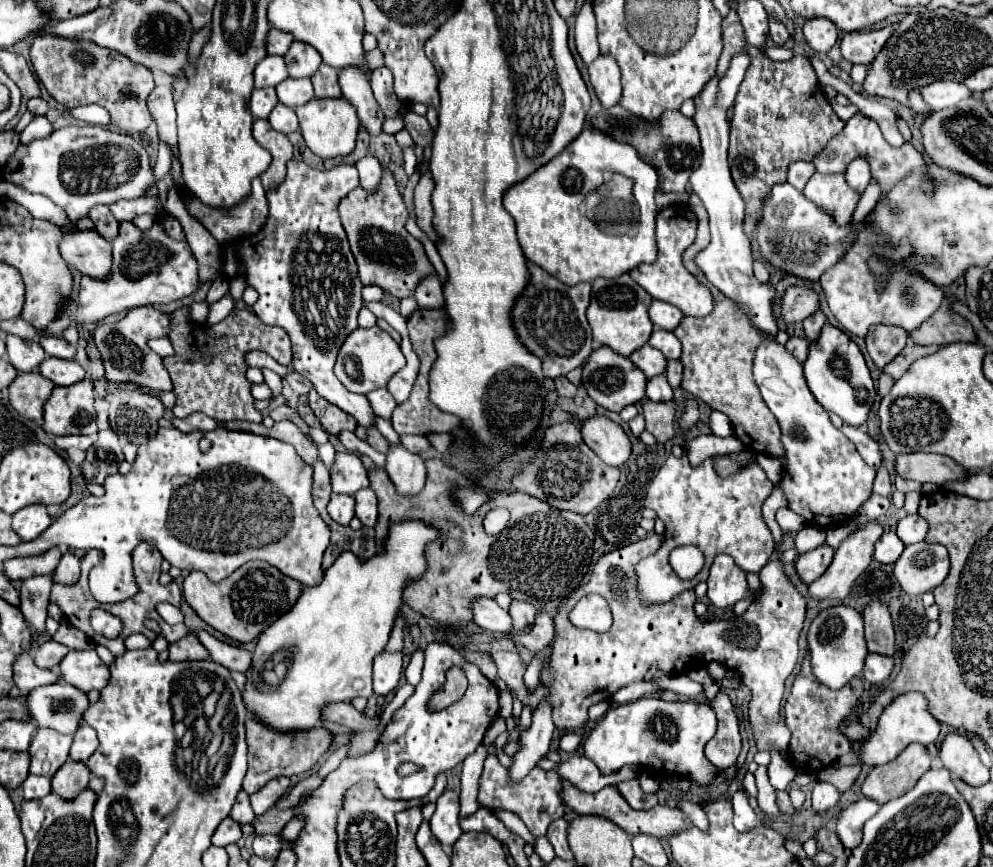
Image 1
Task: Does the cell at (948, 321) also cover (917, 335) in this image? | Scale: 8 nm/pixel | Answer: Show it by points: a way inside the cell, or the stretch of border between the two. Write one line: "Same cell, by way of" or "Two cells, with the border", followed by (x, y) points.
Same cell, by way of (932, 331)

